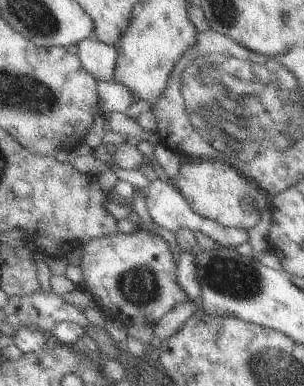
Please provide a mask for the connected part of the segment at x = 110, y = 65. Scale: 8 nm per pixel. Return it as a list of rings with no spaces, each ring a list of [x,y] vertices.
[[[96,37],[86,39],[79,44],[77,55],[83,67],[98,83],[114,82],[113,74],[118,60],[114,45],[103,43]]]

